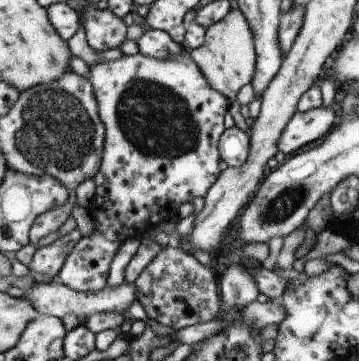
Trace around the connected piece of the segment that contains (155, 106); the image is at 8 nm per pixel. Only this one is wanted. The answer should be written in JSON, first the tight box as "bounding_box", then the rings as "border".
{"bounding_box":[57,48,229,292],"border":[[[184,48],[178,55],[168,57],[167,59],[156,59],[153,57],[143,56],[141,53],[135,56],[123,55],[119,60],[100,61],[93,63],[90,67],[89,82],[92,86],[92,93],[94,94],[97,103],[97,112],[105,127],[105,142],[103,145],[103,152],[101,157],[101,164],[98,173],[93,177],[96,183],[96,194],[92,200],[92,218],[95,223],[93,232],[84,235],[83,238],[76,244],[76,247],[69,253],[66,258],[60,273],[57,275],[58,280],[67,288],[77,292],[99,292],[100,289],[107,286],[107,278],[109,276],[110,265],[116,256],[119,247],[127,239],[140,238],[150,228],[157,228],[162,223],[172,222],[178,218],[177,212],[182,204],[192,203],[194,198],[198,196],[206,197],[208,190],[216,183],[221,174],[218,163],[221,160],[219,156],[219,141],[222,134],[225,132],[224,119],[226,113],[229,112],[229,103],[227,99],[219,94],[216,90],[210,87],[207,79],[202,75],[198,66],[189,54],[189,50]]]}

